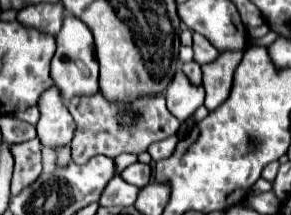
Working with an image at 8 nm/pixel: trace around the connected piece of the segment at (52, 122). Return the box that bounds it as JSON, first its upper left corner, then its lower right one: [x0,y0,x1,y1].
[37,87,75,149]

